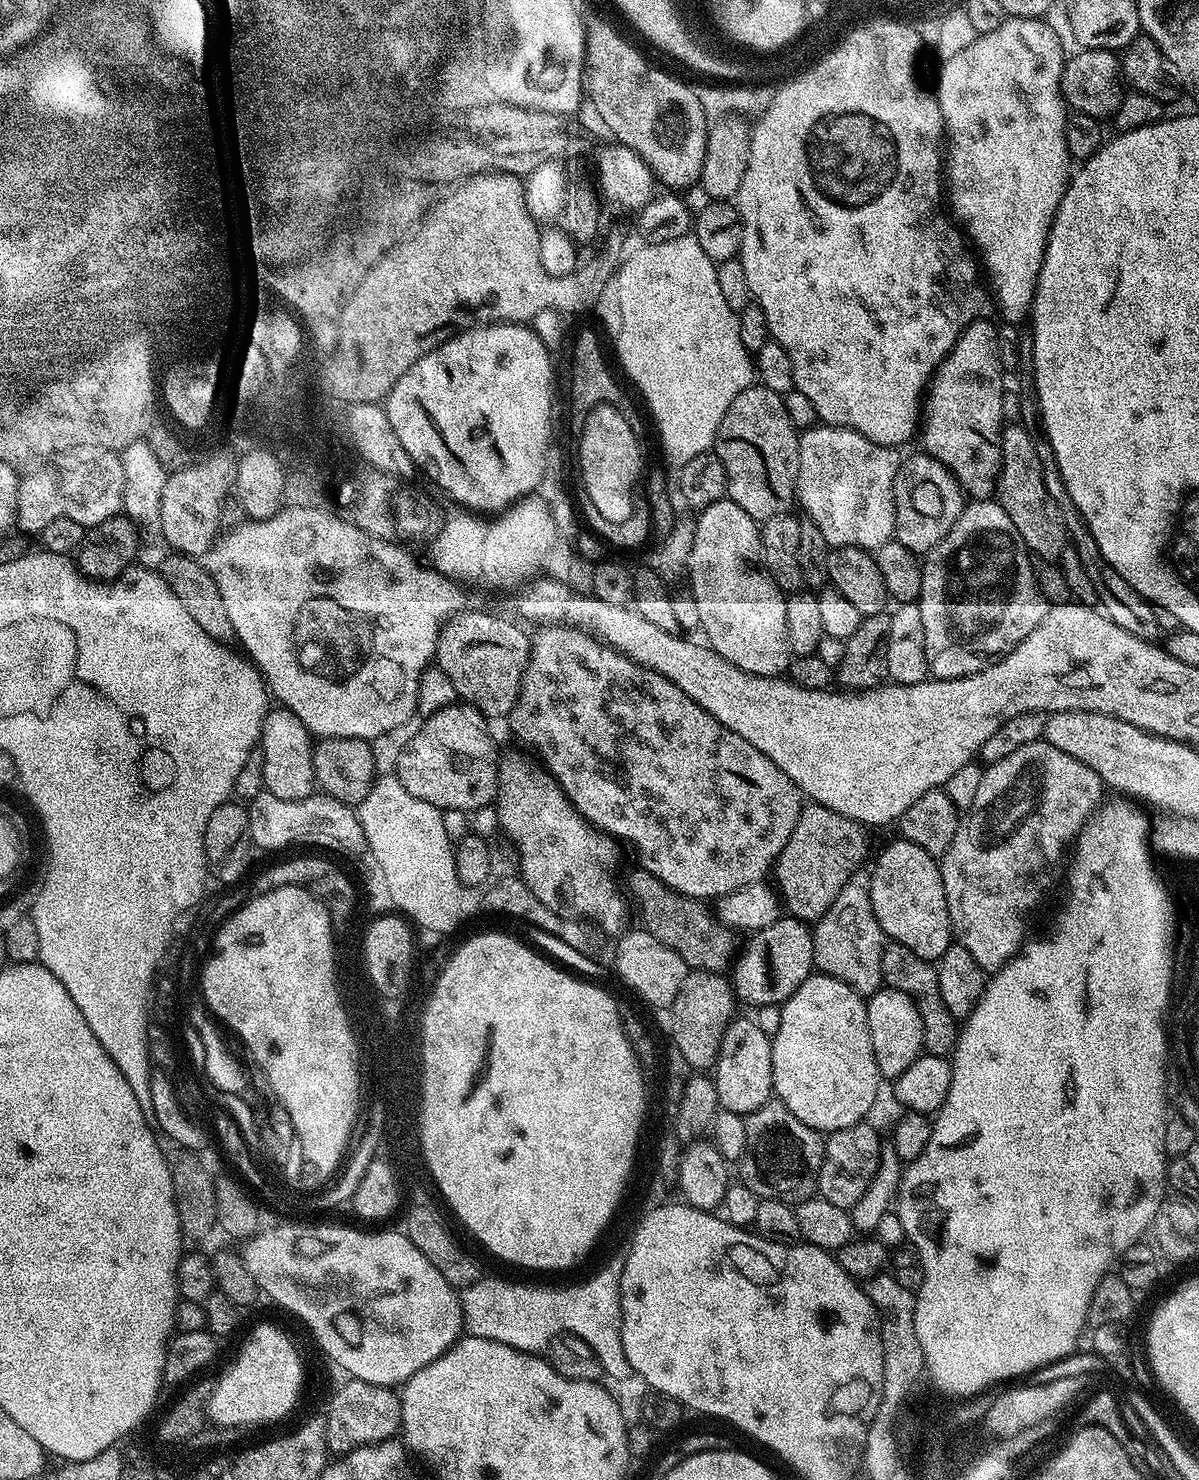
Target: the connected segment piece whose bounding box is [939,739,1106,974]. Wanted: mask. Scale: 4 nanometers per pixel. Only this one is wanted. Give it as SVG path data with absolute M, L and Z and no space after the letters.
M1043 739L1020 746L984 768L974 800L961 815L954 842L950 842L939 865L955 943L970 950L974 962L985 973L995 974L1020 951L1026 940L1024 919L1039 902L1048 871L1063 858L1067 848L1069 851L1090 817L1101 807L1103 792L1106 788L1097 772Z

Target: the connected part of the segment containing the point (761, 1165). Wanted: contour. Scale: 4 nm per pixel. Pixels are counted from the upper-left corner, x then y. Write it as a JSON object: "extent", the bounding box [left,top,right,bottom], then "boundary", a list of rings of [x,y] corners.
{"extent":[739,1099,824,1205],"boundary":[[[771,1099],[758,1110],[744,1116],[746,1150],[740,1155],[739,1179],[754,1194],[766,1200],[781,1200],[790,1205],[801,1204],[817,1195],[820,1171],[824,1161],[824,1140],[806,1122],[790,1114],[787,1106],[778,1099]]]}

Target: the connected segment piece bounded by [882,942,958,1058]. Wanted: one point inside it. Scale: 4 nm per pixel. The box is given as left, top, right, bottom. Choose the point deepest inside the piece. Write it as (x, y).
(902, 970)

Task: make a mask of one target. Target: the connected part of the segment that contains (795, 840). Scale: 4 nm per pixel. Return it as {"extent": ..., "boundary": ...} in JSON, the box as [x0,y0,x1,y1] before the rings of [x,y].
{"extent":[774,802,868,922],"boundary":[[[815,802],[801,807],[794,834],[782,846],[774,865],[775,891],[787,915],[805,922],[815,922],[830,910],[838,890],[861,867],[868,844],[864,841],[865,829],[857,820],[846,818],[834,810]]]}

